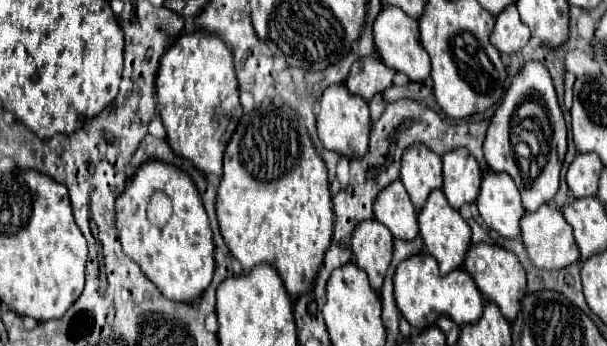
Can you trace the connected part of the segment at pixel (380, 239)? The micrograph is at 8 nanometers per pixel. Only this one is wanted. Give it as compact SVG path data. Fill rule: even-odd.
M375 218L363 220L353 230L351 248L357 266L367 272L369 284L379 292L393 254L393 236L389 228Z

